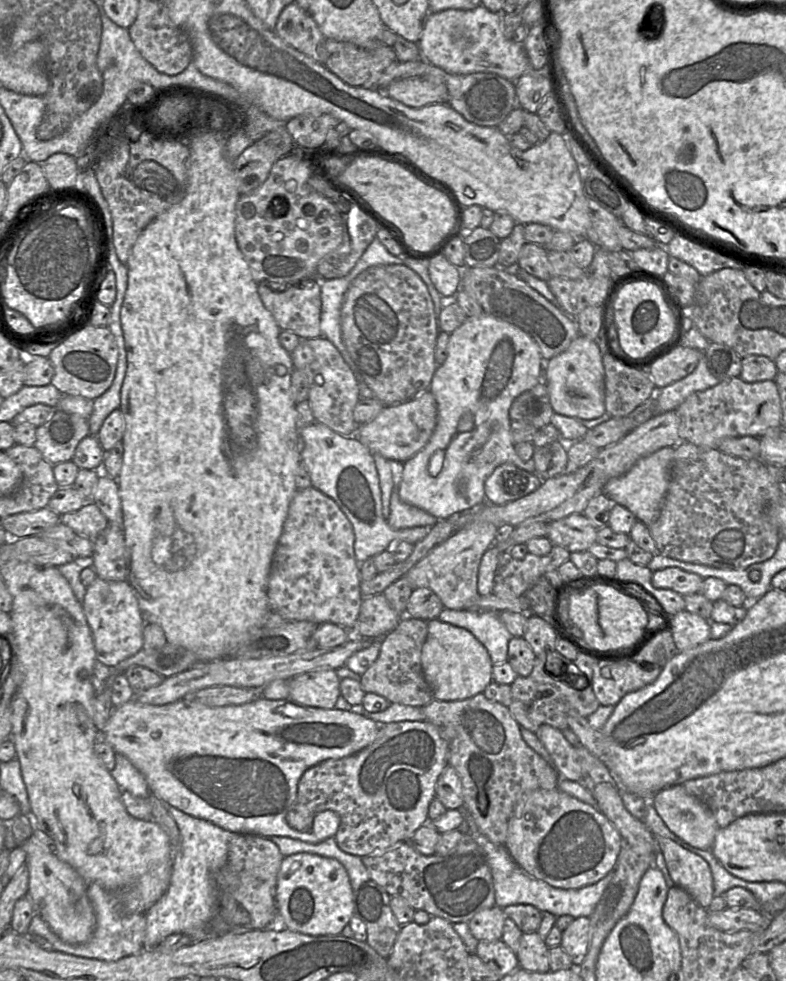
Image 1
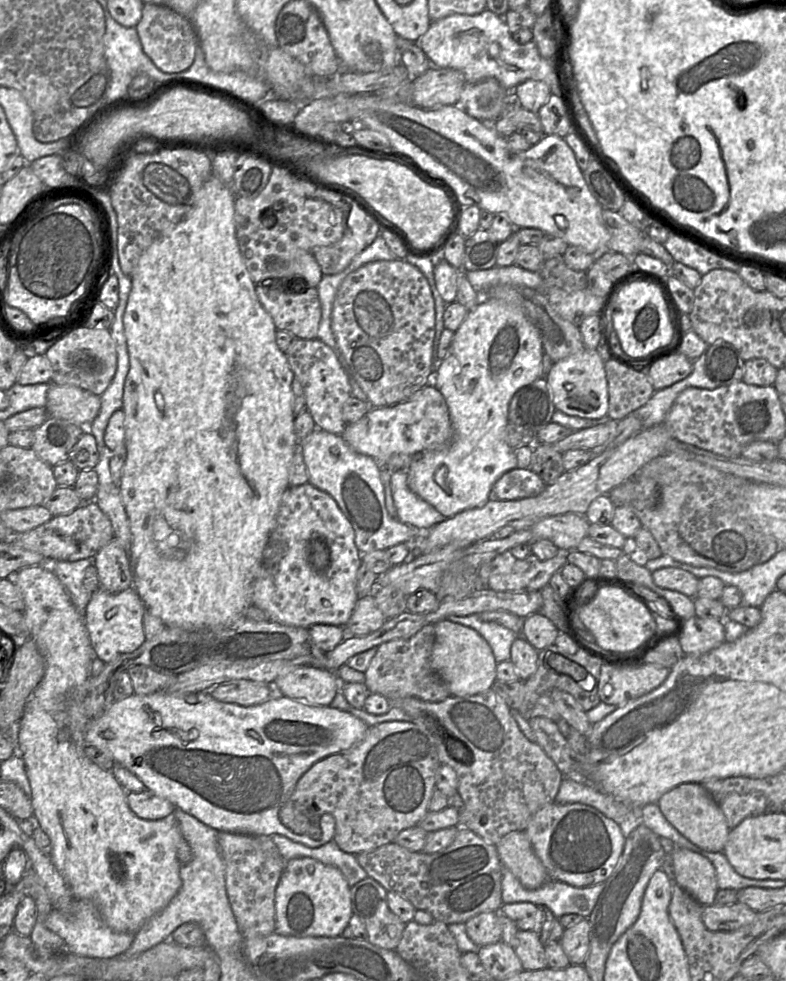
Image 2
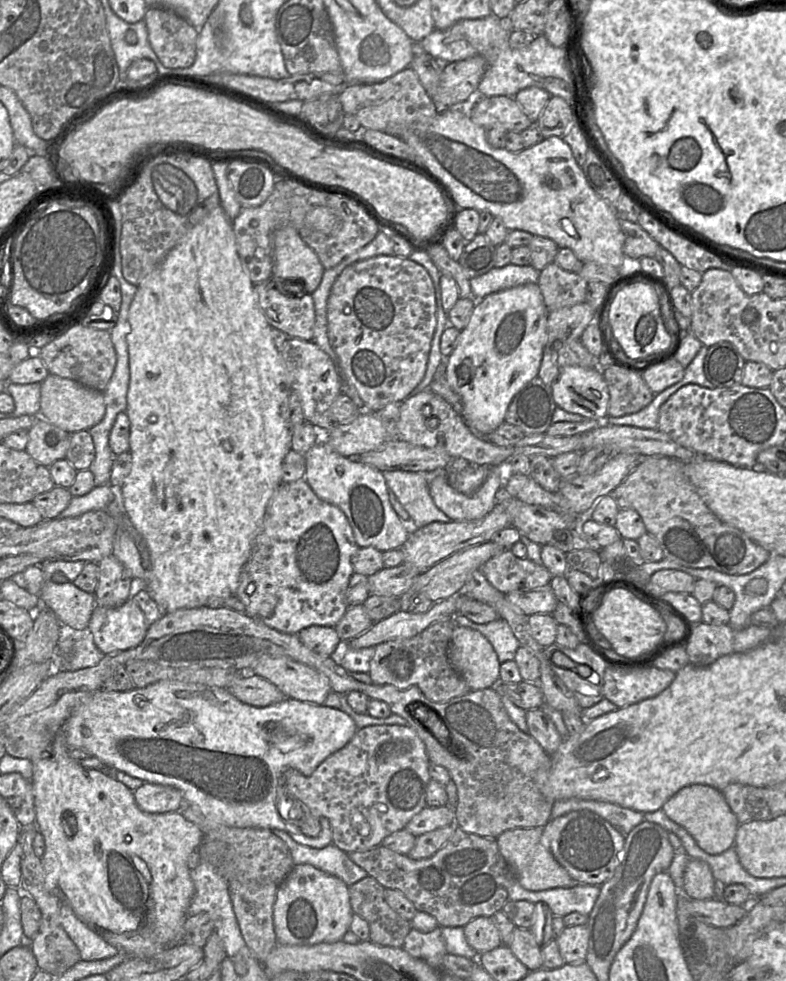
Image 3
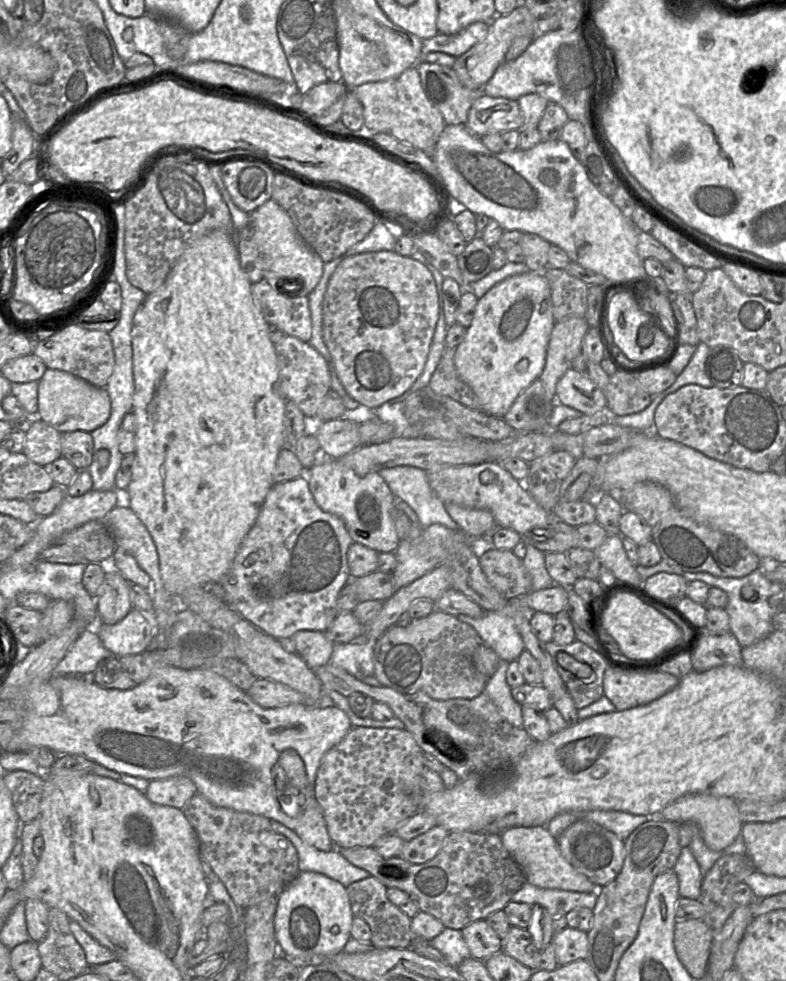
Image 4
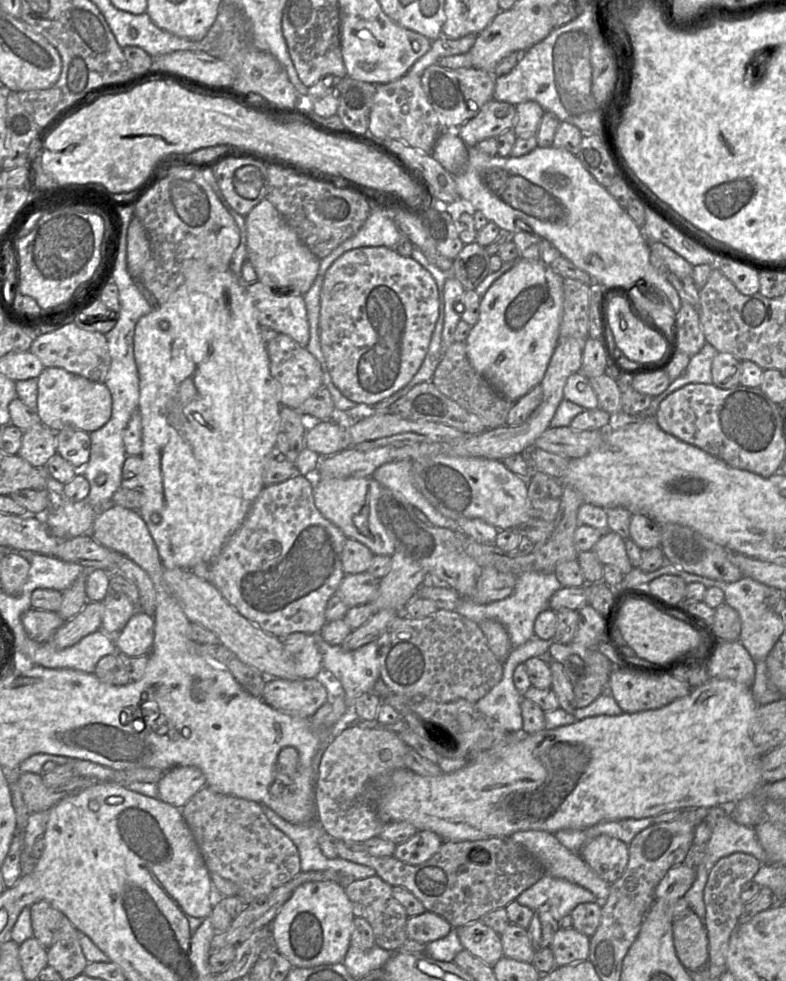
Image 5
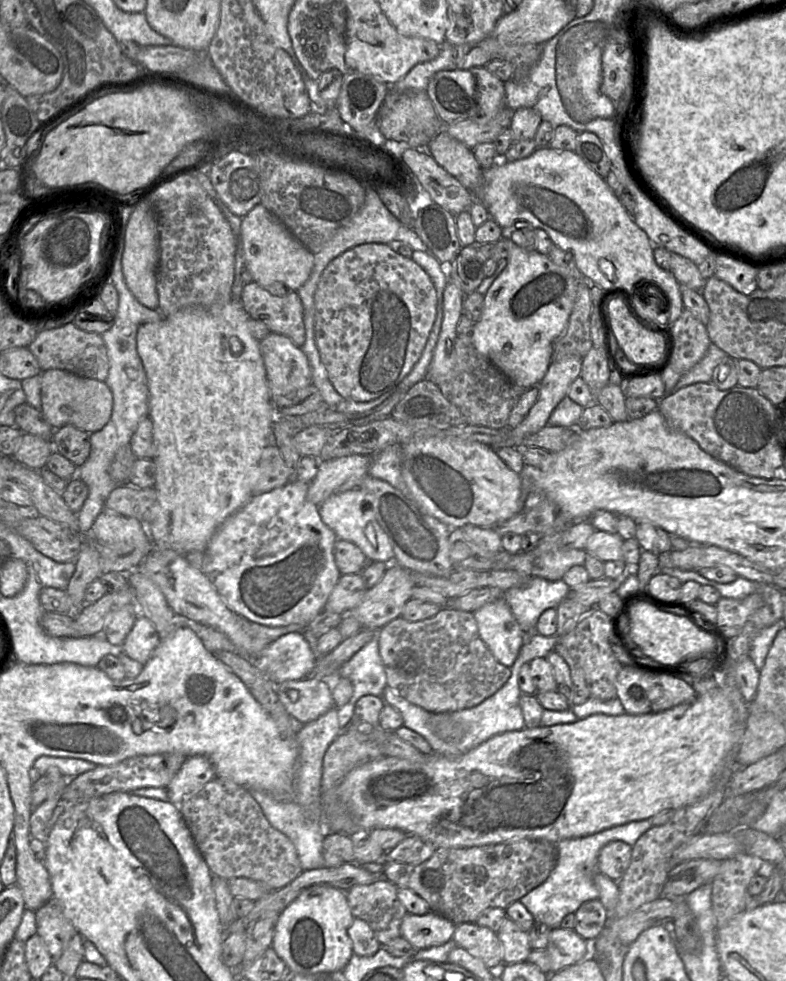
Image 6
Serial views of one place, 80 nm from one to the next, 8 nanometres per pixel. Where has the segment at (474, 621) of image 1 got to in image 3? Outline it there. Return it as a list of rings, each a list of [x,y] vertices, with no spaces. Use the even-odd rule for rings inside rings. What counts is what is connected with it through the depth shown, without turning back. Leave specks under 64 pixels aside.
[[[456,614],[453,621],[460,626],[480,632],[494,648],[500,663],[512,661],[520,646],[509,624],[502,618],[484,624],[477,624],[461,614]]]

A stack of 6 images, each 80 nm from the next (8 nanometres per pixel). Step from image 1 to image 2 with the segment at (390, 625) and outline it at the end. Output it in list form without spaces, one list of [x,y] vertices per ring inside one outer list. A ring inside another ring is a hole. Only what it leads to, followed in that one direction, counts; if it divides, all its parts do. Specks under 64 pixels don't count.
[[[372,593],[358,599],[350,619],[342,628],[347,636],[363,636],[378,630],[386,620]]]

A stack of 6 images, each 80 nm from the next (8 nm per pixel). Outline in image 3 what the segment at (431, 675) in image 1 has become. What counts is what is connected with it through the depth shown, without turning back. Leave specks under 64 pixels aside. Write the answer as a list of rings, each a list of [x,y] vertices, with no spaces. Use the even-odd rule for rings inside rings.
[[[457,625],[448,648],[448,659],[471,691],[499,684],[500,662],[490,642],[478,631]]]

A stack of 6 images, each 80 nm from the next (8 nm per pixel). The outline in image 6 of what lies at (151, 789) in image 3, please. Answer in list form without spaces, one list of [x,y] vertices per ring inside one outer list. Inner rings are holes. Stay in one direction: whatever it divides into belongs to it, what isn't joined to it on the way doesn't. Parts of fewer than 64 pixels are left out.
[[[203,755],[187,757],[180,769],[165,787],[168,801],[179,805],[182,800],[214,779],[212,763]]]

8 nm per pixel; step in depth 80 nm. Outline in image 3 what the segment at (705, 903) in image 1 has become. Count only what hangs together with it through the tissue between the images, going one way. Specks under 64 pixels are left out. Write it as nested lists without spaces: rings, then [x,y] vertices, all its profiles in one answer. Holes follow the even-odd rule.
[[[689,859],[684,870],[683,893],[692,899],[715,897],[715,878],[709,865],[699,859]]]

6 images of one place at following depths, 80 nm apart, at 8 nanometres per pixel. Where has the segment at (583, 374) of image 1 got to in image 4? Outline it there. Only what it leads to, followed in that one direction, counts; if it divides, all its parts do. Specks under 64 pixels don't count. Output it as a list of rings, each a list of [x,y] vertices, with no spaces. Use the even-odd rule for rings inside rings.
[[[569,368],[557,382],[555,400],[584,415],[594,415],[606,411],[604,392],[573,368]]]

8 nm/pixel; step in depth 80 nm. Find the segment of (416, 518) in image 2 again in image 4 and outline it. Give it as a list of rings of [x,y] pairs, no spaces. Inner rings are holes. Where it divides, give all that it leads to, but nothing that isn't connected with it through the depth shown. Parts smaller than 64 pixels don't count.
[[[398,466],[385,468],[377,473],[394,497],[404,501],[417,514],[420,526],[424,528],[442,524],[452,530],[460,529],[430,487],[426,471],[412,466]]]

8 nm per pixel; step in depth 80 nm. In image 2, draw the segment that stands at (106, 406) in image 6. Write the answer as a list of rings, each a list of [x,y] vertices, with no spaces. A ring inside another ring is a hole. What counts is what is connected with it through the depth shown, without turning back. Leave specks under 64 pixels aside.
[[[50,382],[45,409],[48,417],[89,425],[100,410],[100,395],[71,385]]]

